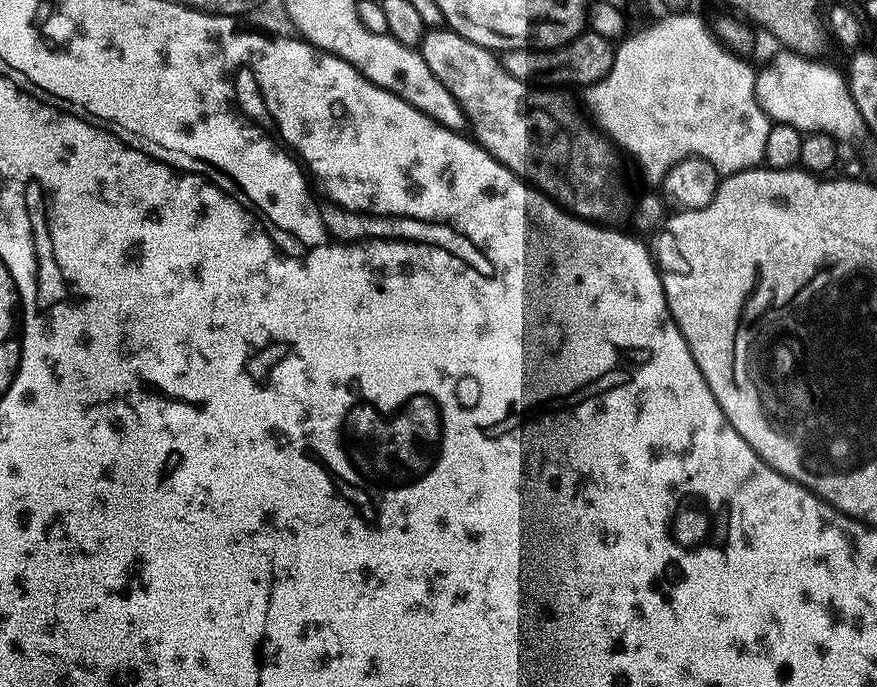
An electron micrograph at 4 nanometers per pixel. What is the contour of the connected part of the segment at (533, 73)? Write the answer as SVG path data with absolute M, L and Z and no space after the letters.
M585 30L561 48L510 48L499 53L500 65L514 78L533 86L560 86L556 84L597 84L612 65L614 44L611 39L591 30Z

